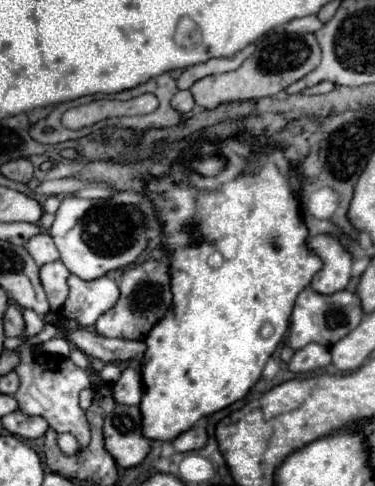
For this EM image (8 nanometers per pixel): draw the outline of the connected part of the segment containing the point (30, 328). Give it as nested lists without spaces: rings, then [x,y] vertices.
[[[23,310],[23,318],[25,318],[25,336],[33,336],[37,334],[41,328],[43,328],[43,318],[37,314],[37,312],[31,312],[31,310]]]

